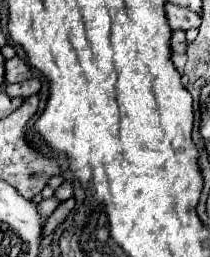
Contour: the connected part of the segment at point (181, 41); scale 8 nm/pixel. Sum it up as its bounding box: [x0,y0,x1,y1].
[171,30,187,54]

